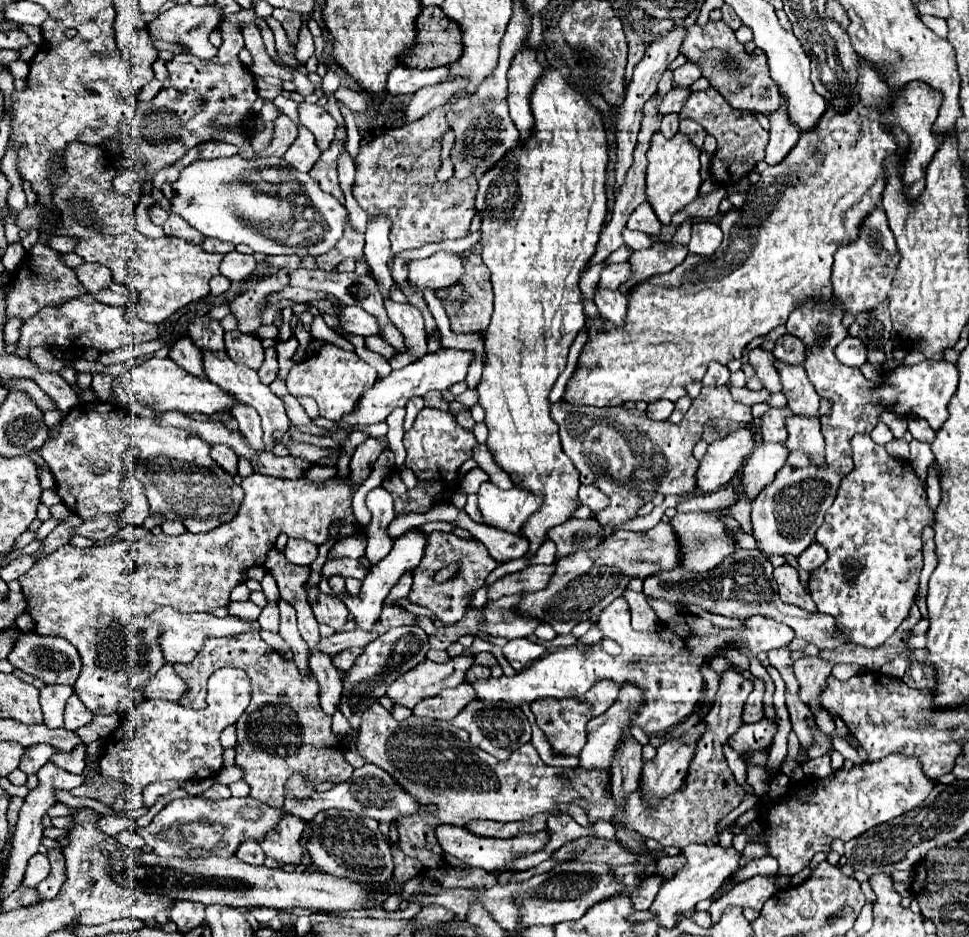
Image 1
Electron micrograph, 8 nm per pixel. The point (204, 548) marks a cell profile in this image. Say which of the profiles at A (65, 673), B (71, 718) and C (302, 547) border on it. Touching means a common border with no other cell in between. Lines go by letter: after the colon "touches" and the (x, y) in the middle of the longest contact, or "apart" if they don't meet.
A: touches (70, 643)
B: touches (86, 706)
C: touches (305, 539)

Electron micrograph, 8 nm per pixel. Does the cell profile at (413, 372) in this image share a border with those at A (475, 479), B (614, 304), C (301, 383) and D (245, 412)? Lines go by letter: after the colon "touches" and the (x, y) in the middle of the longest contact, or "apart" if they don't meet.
A: apart
B: apart
C: touches (357, 401)
D: apart

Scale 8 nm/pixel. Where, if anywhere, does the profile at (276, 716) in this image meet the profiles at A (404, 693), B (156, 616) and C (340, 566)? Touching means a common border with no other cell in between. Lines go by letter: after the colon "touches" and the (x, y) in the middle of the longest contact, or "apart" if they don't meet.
A: apart
B: touches (214, 637)
C: apart

